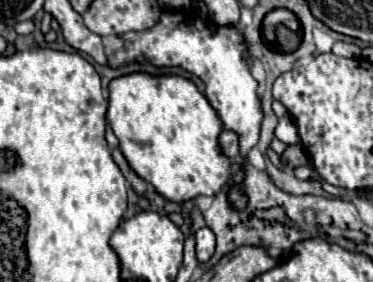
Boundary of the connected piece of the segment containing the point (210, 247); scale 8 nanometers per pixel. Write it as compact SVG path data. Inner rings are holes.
M203 227L195 233L195 241L197 241L197 259L199 263L205 263L211 259L213 251L215 251L215 235L209 227Z

